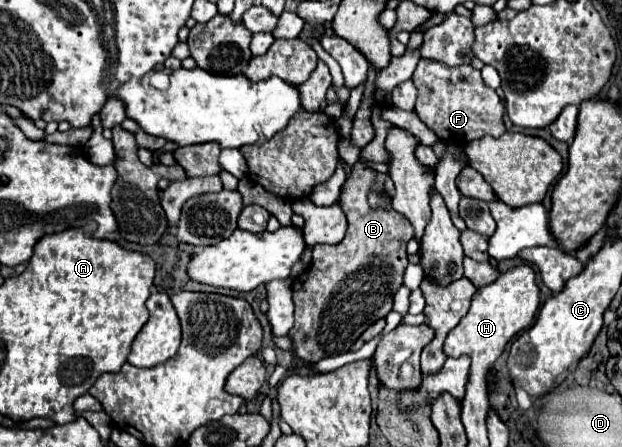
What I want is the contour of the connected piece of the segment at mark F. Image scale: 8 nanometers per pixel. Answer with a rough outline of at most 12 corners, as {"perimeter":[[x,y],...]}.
{"perimeter":[[421,59],[415,113],[441,141],[505,133],[501,99],[471,65]]}

